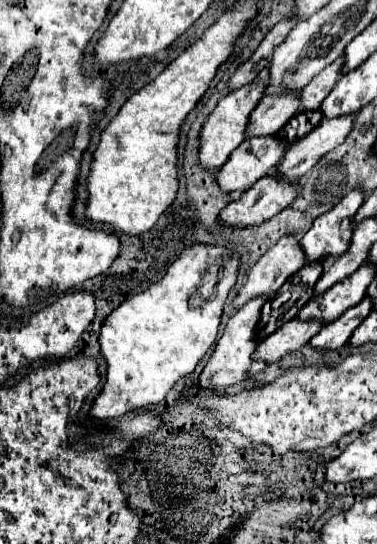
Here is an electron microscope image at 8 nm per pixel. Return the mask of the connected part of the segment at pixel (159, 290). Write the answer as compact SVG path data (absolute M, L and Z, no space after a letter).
M194 245L168 267L162 281L118 305L100 329L98 343L108 371L90 417L104 421L164 403L172 387L192 375L198 361L214 345L226 295L236 283L236 271L238 255L230 249Z

